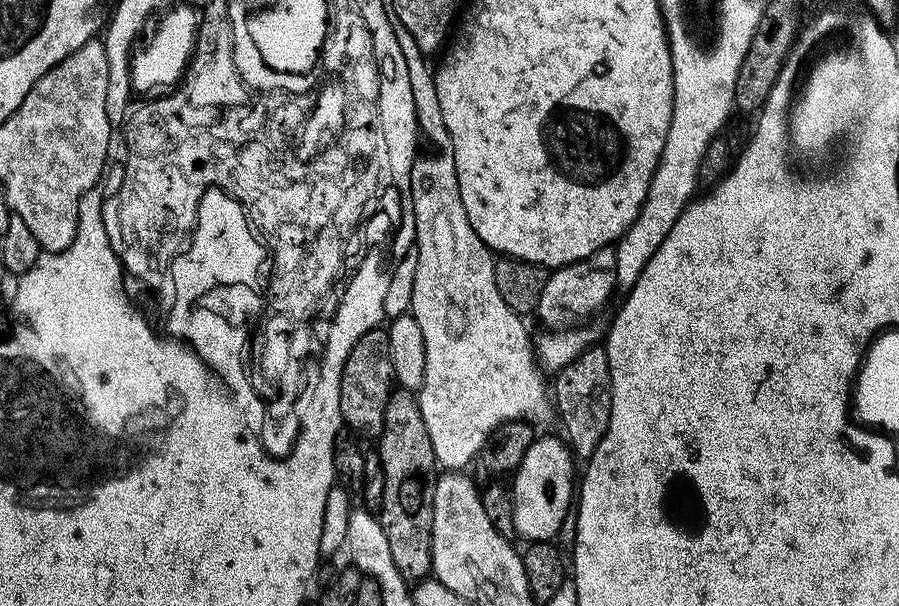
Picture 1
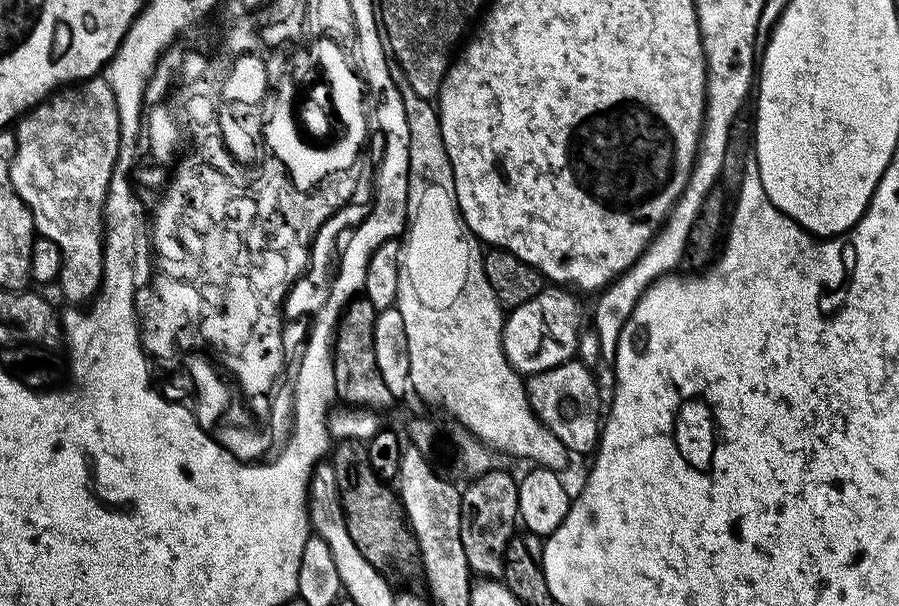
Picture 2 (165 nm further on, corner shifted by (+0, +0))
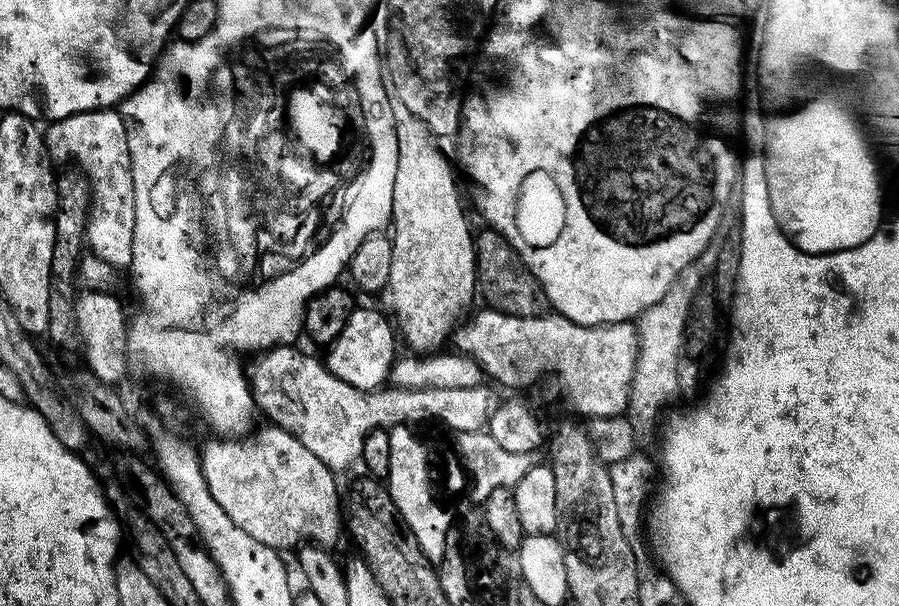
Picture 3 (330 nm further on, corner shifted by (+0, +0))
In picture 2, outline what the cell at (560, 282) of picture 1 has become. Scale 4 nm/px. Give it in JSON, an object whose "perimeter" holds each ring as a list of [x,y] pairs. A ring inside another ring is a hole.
{"perimeter":[[[546,286],[529,302],[524,302],[522,306],[507,313],[503,352],[512,368],[520,375],[542,373],[575,357],[584,325],[582,306],[571,294],[574,295],[560,286]]]}

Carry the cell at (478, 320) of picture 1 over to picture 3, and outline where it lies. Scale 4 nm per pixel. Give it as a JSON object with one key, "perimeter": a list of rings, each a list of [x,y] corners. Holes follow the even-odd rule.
{"perimeter":[[[399,102],[392,109],[392,125],[396,127],[398,168],[392,194],[392,261],[387,291],[392,292],[395,323],[398,328],[400,323],[403,343],[405,340],[412,350],[436,350],[477,295],[476,246],[473,233],[468,233],[452,168],[436,145],[434,132]]]}

